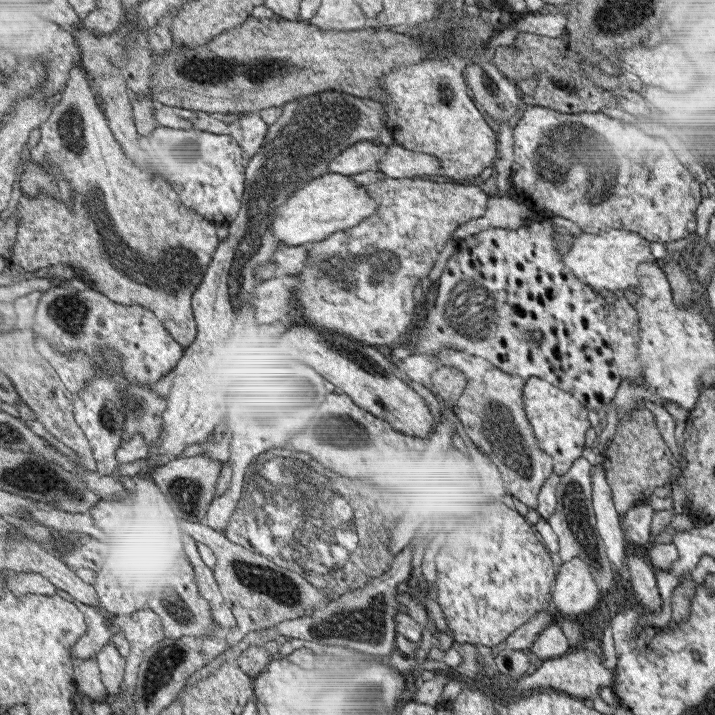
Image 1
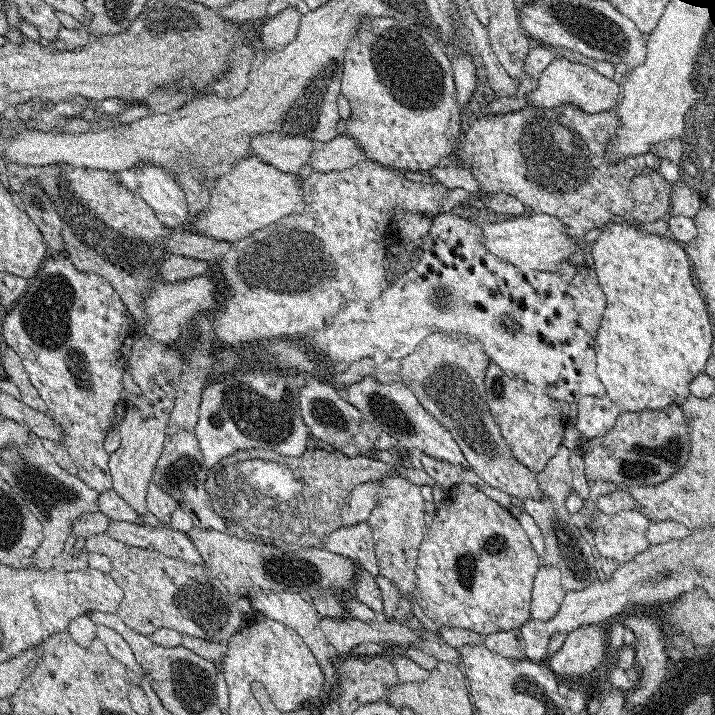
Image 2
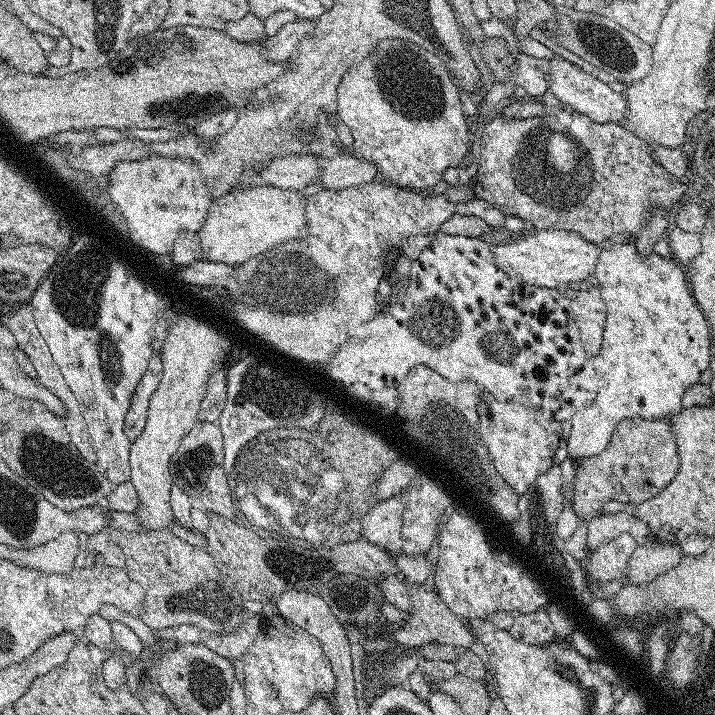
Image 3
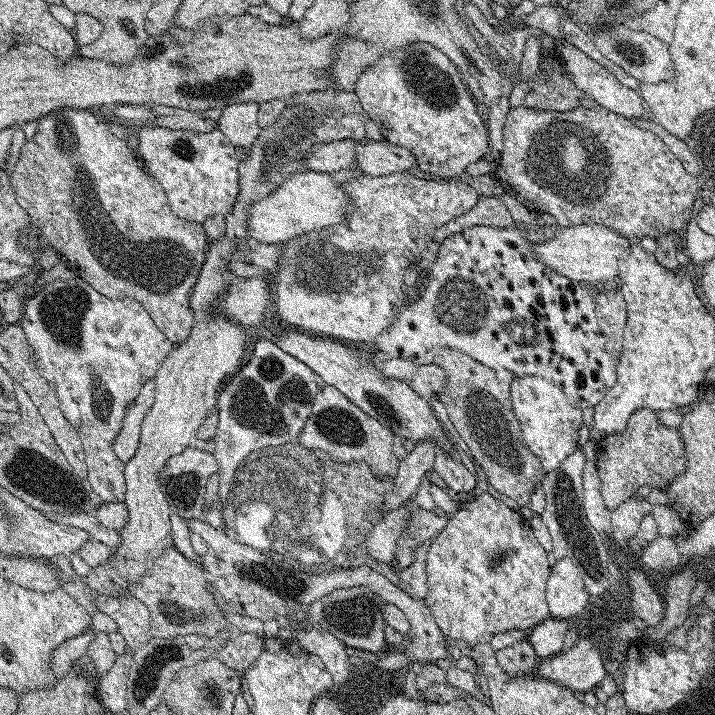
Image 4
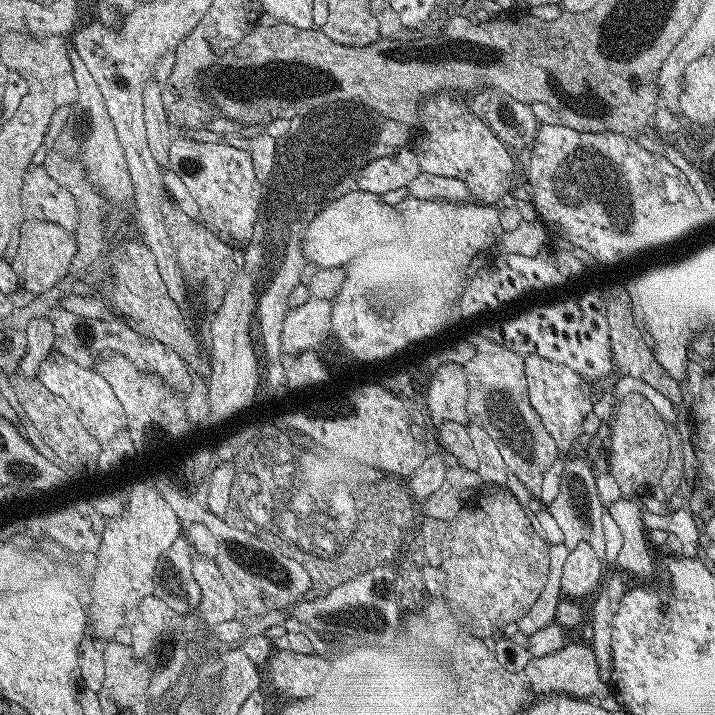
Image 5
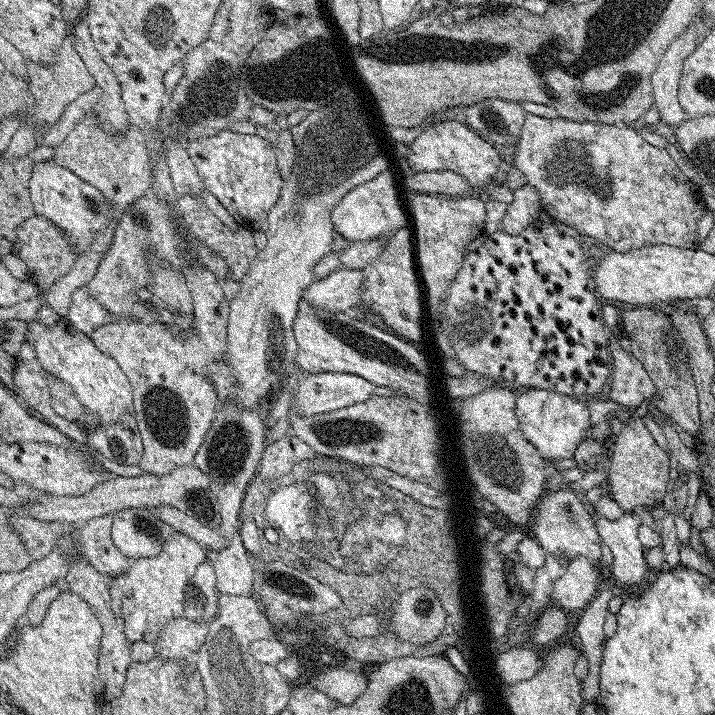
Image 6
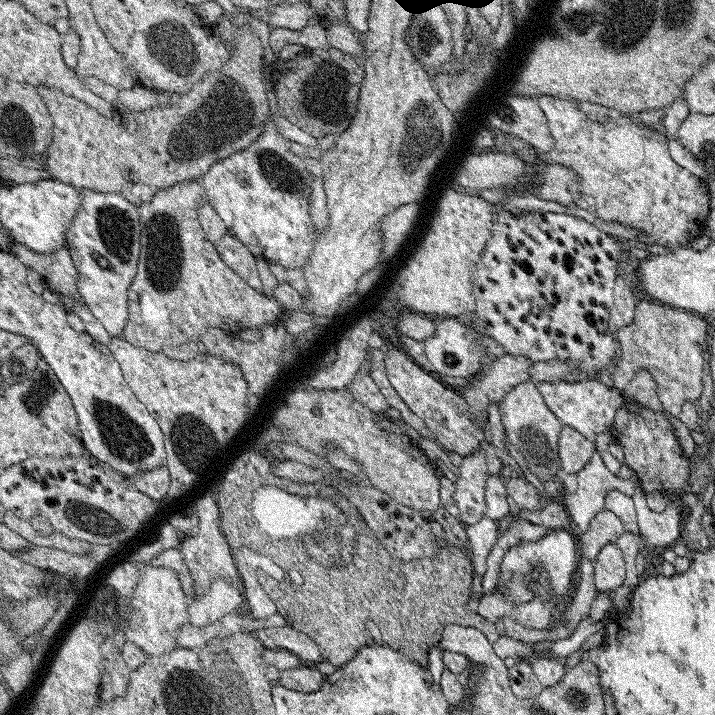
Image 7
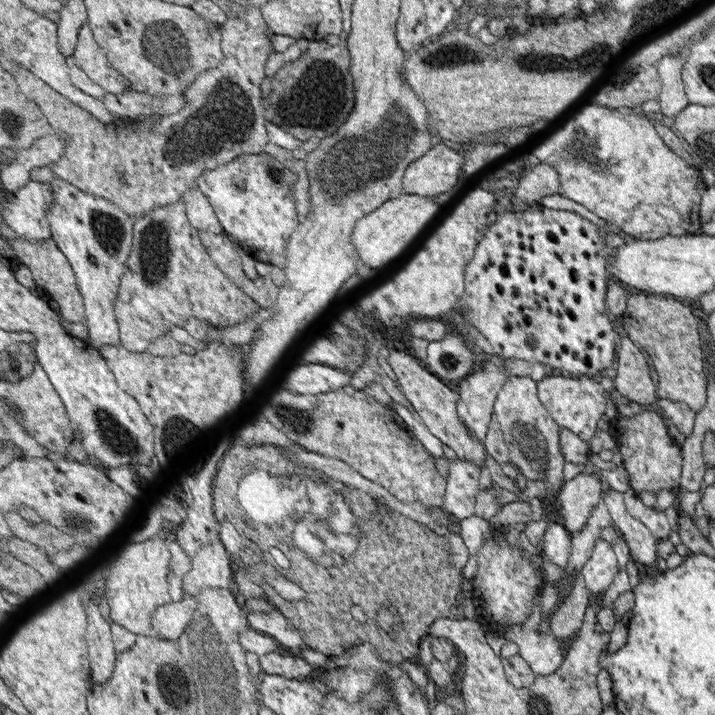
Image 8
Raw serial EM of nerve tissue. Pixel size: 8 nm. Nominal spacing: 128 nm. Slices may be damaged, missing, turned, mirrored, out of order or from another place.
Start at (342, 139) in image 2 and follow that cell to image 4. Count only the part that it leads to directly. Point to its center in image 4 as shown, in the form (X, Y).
(378, 159)

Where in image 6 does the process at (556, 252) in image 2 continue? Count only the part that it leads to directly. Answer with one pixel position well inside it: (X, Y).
(660, 273)

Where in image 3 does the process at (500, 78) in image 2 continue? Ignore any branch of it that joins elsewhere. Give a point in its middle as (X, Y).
(461, 1)

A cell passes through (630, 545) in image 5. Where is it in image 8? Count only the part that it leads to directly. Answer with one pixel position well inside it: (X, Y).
(642, 545)

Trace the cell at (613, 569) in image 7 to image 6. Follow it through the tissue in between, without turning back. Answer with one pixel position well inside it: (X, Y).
(574, 590)

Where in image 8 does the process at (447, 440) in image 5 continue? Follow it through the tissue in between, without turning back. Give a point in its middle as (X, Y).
(436, 403)

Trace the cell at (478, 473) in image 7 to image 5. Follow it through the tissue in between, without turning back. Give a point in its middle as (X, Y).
(430, 476)

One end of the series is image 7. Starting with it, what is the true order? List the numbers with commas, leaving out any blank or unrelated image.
7, 8, 6, 5, 1, 4, 3, 2

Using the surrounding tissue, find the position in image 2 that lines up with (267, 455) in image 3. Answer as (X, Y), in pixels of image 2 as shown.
(253, 472)

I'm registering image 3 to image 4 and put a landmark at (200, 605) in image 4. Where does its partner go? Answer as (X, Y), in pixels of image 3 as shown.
(207, 597)

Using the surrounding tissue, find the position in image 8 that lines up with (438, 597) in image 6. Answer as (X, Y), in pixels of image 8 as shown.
(392, 596)

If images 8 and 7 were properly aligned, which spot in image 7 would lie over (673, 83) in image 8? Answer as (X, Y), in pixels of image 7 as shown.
(671, 87)

